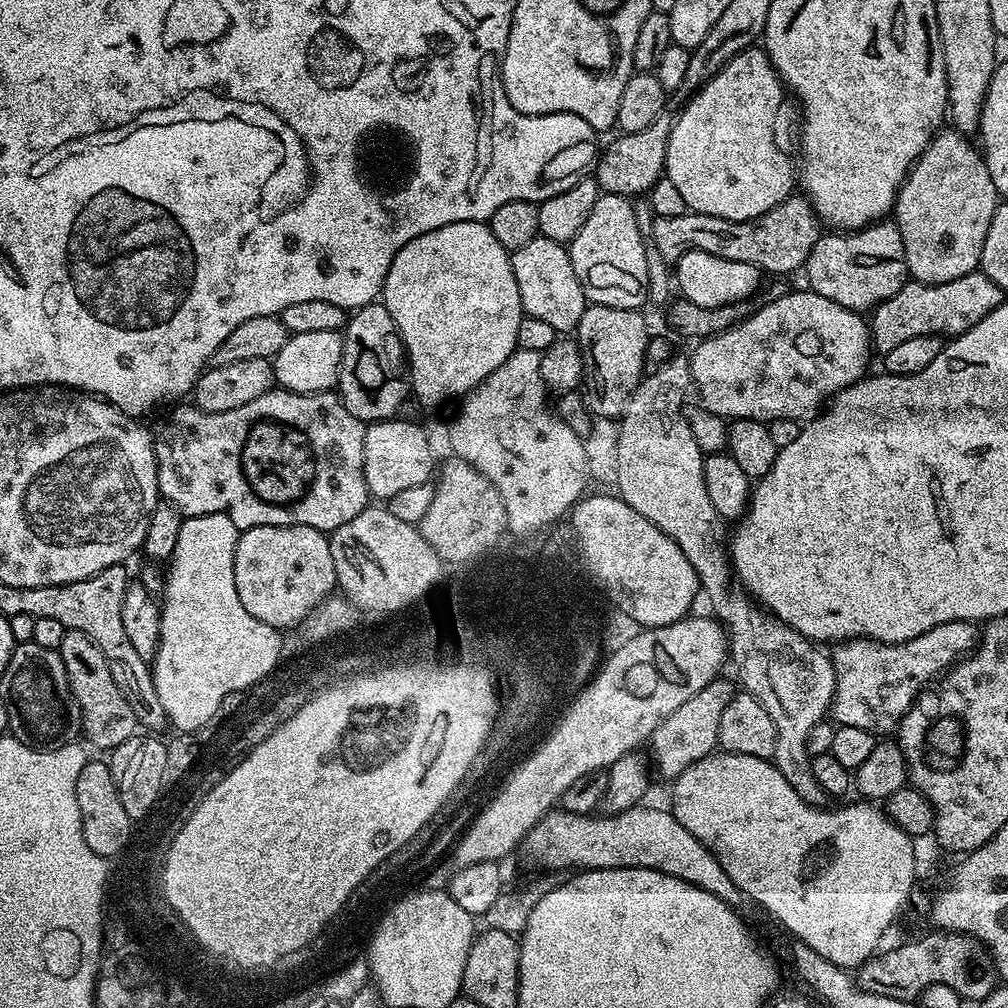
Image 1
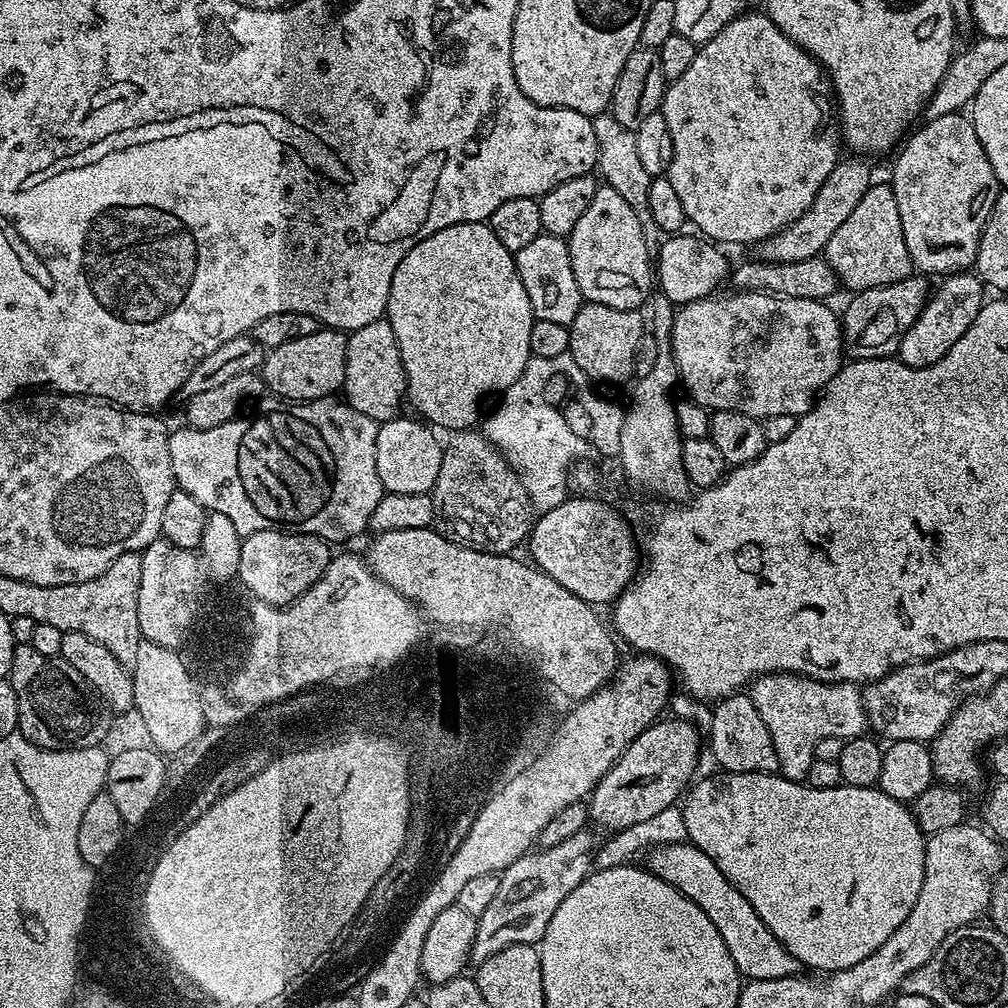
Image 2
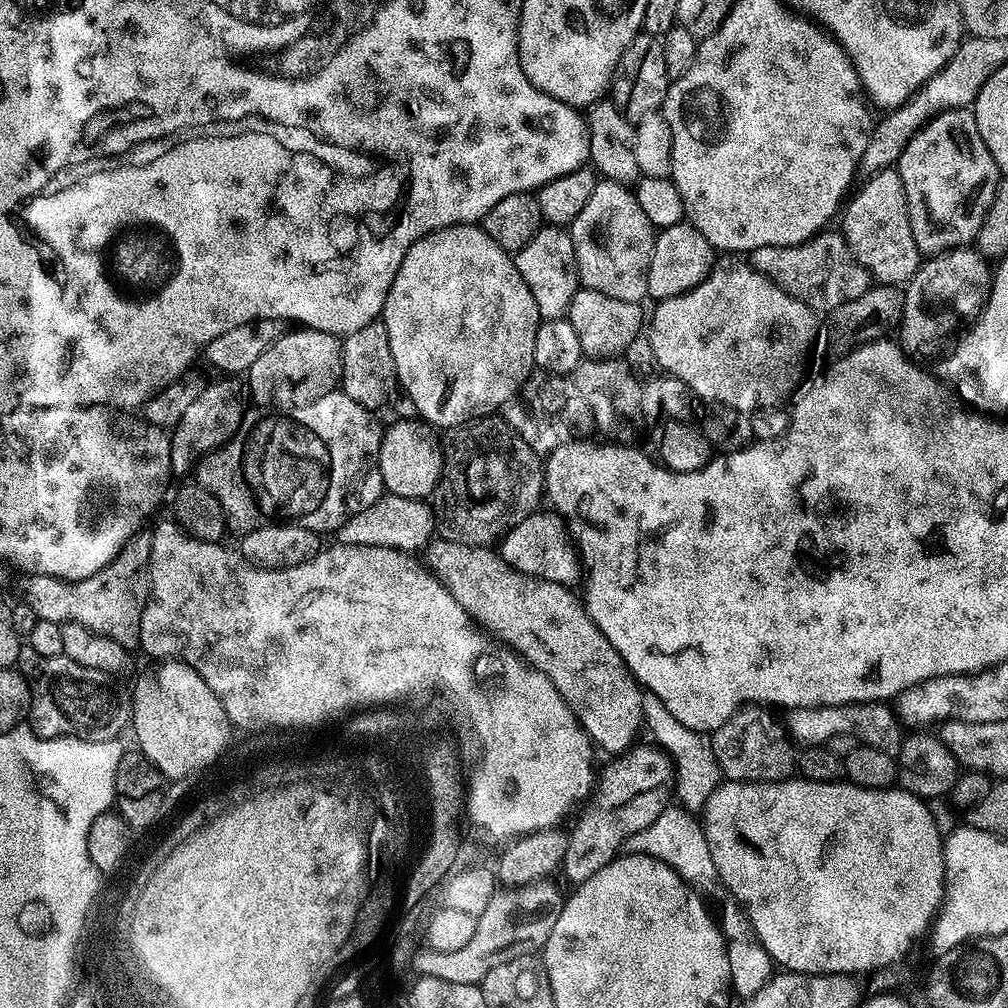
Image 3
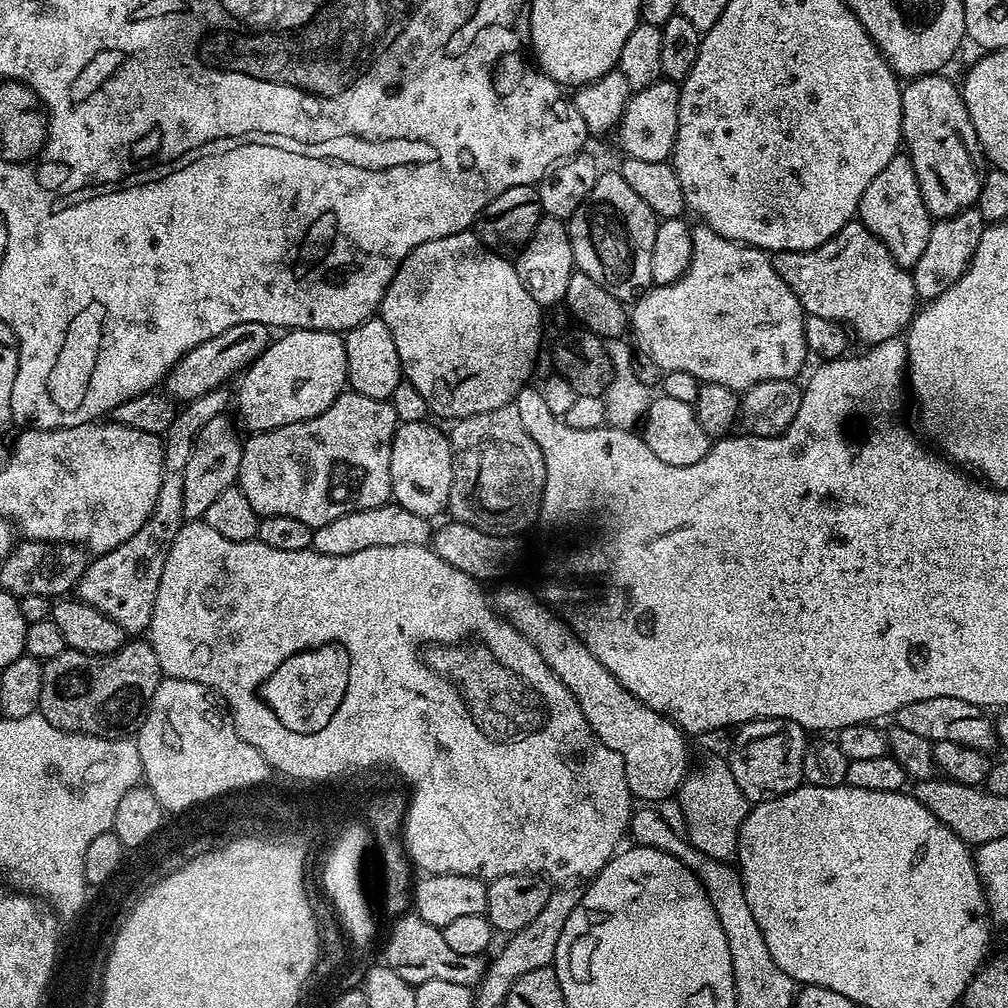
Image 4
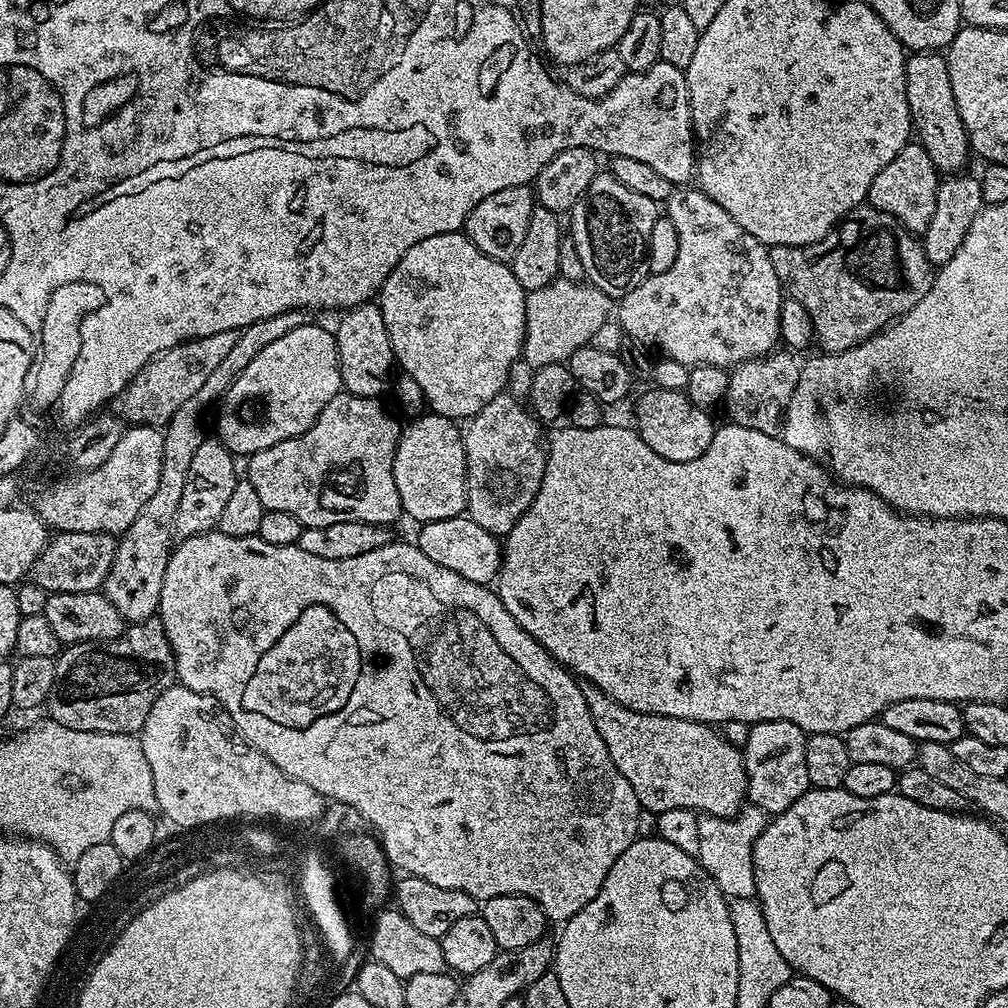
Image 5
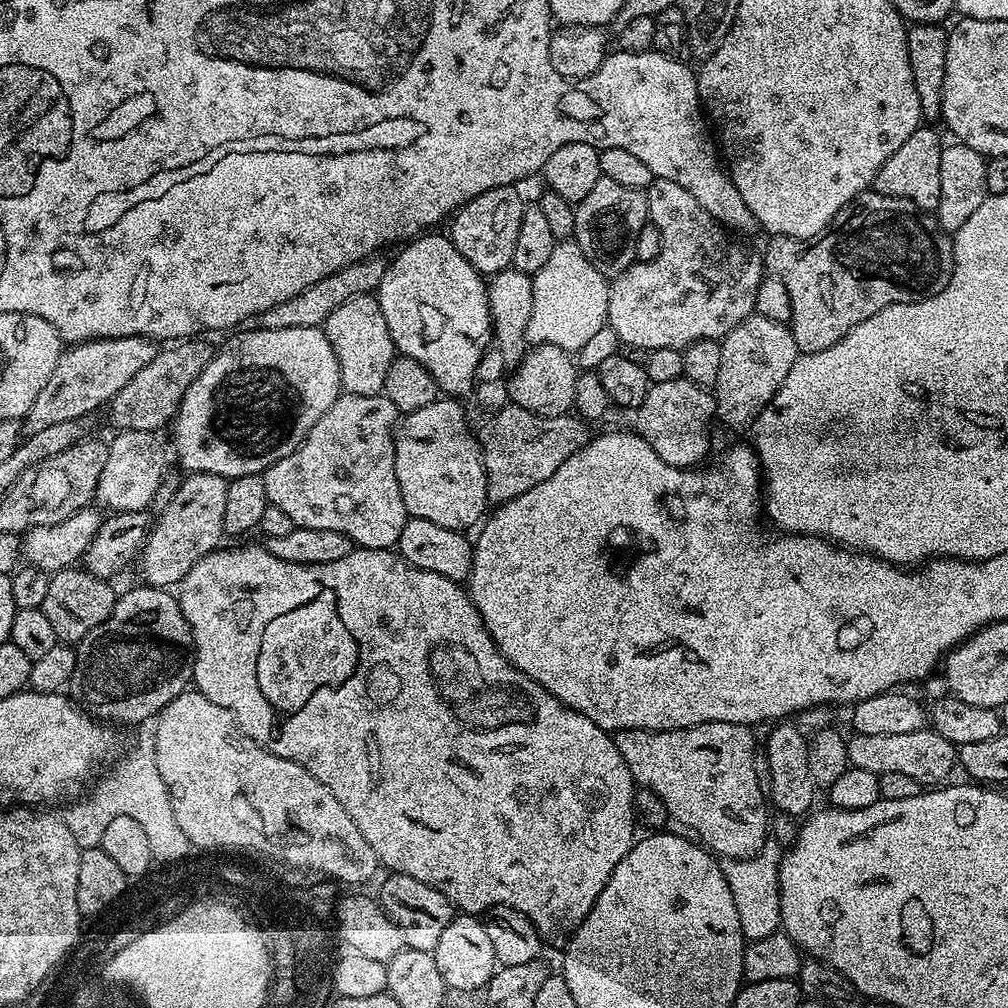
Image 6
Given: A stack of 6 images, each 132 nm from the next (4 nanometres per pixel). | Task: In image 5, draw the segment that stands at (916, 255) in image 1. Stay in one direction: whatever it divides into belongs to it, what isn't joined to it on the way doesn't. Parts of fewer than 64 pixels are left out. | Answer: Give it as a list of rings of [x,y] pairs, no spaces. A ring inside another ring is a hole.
[[[939,51],[917,52],[904,61],[906,70],[906,102],[910,106],[915,135],[930,156],[937,173],[956,174],[970,157],[966,126],[962,126],[962,114],[958,114],[958,102],[954,102],[954,86],[950,86],[948,61]]]

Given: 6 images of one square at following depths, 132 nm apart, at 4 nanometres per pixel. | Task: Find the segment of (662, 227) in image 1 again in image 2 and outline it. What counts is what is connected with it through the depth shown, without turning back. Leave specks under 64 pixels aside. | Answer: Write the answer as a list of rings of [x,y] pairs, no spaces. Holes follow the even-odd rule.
[[[844,158],[837,163],[830,178],[822,182],[822,190],[818,190],[814,202],[810,202],[808,209],[797,220],[755,245],[755,259],[766,262],[806,262],[806,258],[814,258],[823,253],[830,238],[834,238],[834,230],[838,230],[838,226],[850,218],[854,206],[862,202],[862,194],[866,194],[866,190],[874,183],[872,172],[868,169],[869,161],[864,158],[852,159],[856,160]]]

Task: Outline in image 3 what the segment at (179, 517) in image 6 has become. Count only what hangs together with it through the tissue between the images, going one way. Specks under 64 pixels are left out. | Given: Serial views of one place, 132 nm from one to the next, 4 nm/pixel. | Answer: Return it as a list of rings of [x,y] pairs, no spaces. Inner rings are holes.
[[[216,378],[213,384],[212,381],[205,383],[202,394],[198,394],[198,399],[182,414],[182,422],[178,422],[178,426],[170,432],[170,462],[177,477],[186,475],[196,463],[199,465],[205,458],[237,439],[241,431],[240,423],[244,420],[244,400],[246,404],[246,388],[239,379]]]

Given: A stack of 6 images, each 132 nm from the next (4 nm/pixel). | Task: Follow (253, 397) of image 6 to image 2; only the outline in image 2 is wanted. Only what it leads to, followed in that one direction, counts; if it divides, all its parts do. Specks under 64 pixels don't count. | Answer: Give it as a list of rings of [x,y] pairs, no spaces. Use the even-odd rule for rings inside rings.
[[[321,330],[306,338],[294,338],[294,342],[286,342],[282,346],[271,349],[265,355],[262,365],[262,379],[265,389],[273,392],[276,398],[284,402],[303,402],[306,400],[323,400],[339,393],[344,386],[346,370],[346,350],[348,336],[339,330]]]

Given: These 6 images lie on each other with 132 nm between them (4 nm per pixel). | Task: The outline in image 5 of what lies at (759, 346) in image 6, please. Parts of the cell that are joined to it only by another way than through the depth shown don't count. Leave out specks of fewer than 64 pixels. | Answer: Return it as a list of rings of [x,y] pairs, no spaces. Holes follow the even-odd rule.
[[[773,350],[767,356],[737,364],[728,373],[728,389],[724,395],[727,419],[738,426],[746,426],[746,430],[762,430],[762,434],[776,436],[782,428],[784,411],[798,386],[801,367],[801,361],[788,350]]]

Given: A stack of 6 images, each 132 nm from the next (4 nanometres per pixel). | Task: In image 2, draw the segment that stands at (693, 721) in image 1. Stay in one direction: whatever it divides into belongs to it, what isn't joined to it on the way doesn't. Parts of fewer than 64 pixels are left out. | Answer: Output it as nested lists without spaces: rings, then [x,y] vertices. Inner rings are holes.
[[[661,718],[651,724],[626,746],[614,766],[610,766],[608,773],[592,789],[591,823],[601,824],[609,833],[621,832],[626,826],[635,826],[645,818],[673,807],[695,777],[700,740],[702,744],[701,733],[699,736],[697,728],[686,720]]]

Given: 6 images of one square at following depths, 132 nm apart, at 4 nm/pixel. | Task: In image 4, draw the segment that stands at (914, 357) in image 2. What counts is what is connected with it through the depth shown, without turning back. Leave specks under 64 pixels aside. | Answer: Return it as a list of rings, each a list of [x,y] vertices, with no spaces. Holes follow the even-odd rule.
[[[974,206],[953,216],[937,219],[933,223],[930,242],[926,242],[922,258],[918,258],[915,268],[911,269],[916,294],[921,301],[936,300],[943,292],[950,290],[950,286],[954,286],[958,278],[962,278],[968,263],[972,261],[972,255],[976,252],[980,235],[985,227],[986,222],[982,214]]]

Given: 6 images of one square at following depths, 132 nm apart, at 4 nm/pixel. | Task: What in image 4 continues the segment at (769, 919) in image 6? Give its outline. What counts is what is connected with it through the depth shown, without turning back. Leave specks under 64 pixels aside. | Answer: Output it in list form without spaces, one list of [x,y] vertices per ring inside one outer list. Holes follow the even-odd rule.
[[[712,756],[701,768],[693,767],[678,789],[678,801],[685,815],[686,839],[704,855],[718,861],[731,861],[740,841],[740,827],[748,817],[750,802],[738,790],[727,759]]]

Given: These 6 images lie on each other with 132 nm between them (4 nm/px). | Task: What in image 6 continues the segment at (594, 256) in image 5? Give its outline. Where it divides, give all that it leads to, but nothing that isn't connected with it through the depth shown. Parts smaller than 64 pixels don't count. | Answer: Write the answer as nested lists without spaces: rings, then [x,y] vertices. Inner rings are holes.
[[[601,176],[590,194],[575,205],[574,242],[586,254],[588,261],[605,278],[621,276],[636,260],[636,242],[638,230],[649,223],[648,197],[644,192],[629,190],[619,182],[610,182],[610,178]]]

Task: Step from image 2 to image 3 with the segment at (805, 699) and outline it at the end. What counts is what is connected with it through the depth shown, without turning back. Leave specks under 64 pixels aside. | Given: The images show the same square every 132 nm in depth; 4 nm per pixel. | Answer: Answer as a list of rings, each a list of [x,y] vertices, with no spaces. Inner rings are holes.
[[[884,702],[849,704],[846,708],[793,708],[787,713],[786,727],[789,736],[800,746],[824,746],[834,734],[850,734],[860,744],[869,744],[874,750],[886,750],[886,754],[899,757],[906,732],[897,713],[888,708],[891,707]]]

